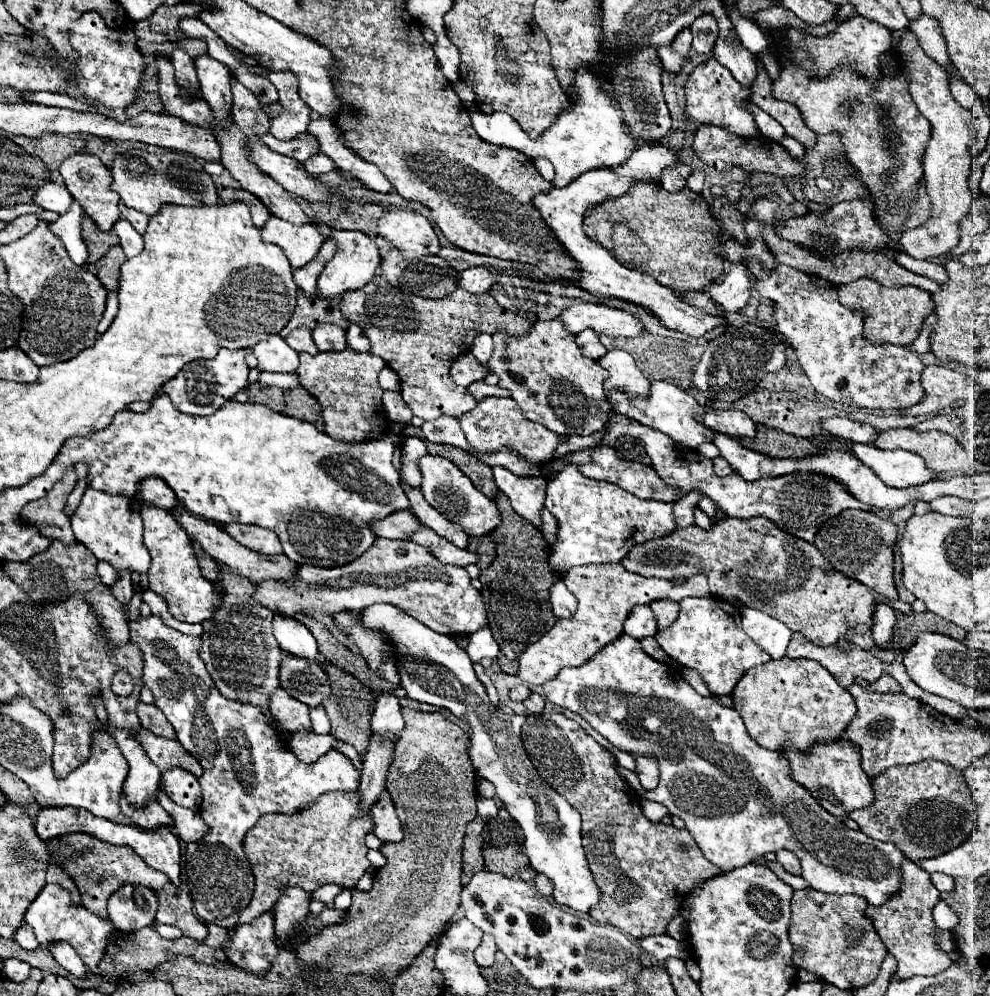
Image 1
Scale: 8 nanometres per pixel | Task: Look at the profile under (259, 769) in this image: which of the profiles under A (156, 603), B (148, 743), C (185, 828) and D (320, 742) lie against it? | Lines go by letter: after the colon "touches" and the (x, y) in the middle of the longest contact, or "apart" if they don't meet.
A: touches (159, 618)
B: touches (192, 755)
C: touches (205, 831)
D: touches (324, 754)

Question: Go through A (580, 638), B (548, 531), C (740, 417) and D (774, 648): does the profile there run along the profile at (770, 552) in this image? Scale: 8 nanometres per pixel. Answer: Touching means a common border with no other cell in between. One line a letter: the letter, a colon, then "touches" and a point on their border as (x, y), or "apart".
A: touches (642, 574)
B: apart
C: apart
D: touches (770, 616)

